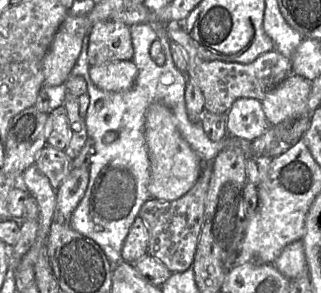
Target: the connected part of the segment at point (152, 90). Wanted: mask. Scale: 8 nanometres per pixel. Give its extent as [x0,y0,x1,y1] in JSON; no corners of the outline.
[70,23,254,264]

